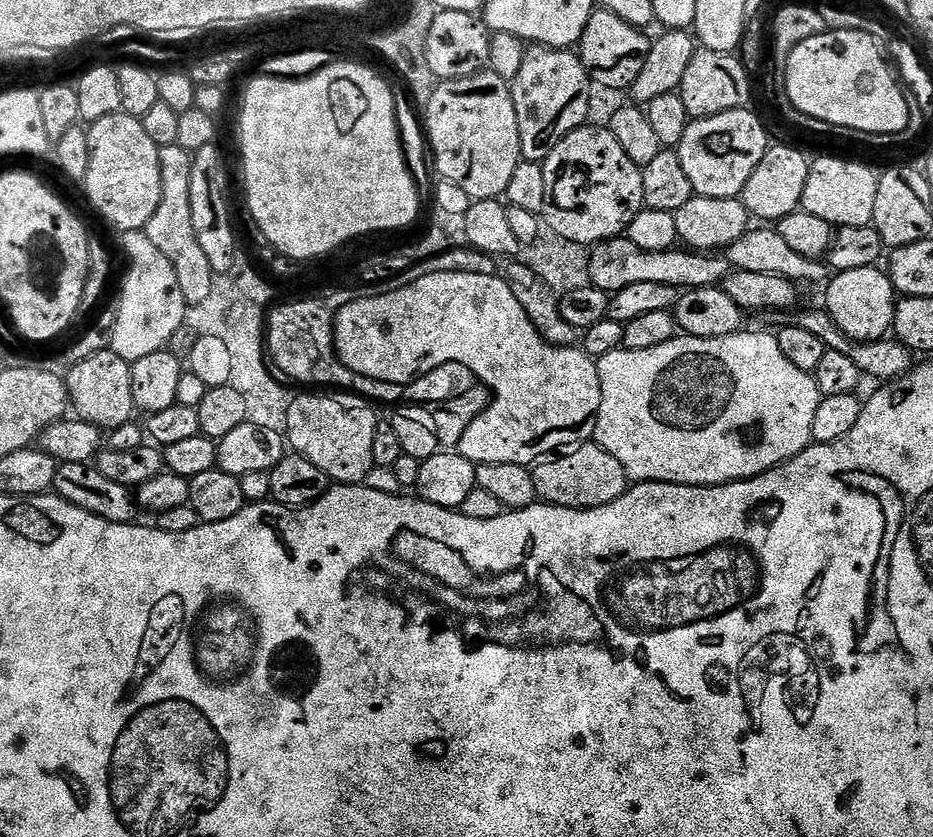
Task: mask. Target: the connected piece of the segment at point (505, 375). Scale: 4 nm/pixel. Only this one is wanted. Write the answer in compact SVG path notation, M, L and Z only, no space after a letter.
M438 273L427 275L413 285L403 287L393 293L382 294L381 297L362 298L360 301L352 301L349 305L342 306L335 318L336 353L342 363L358 375L365 375L366 378L377 379L378 382L398 383L409 385L417 376L425 376L433 372L438 366L446 366L446 362L458 362L462 366L470 366L474 370L477 381L484 384L491 392L491 400L496 403L496 420L492 420L492 432L476 432L472 436L472 452L459 452L462 458L470 463L497 464L498 462L514 462L515 464L535 465L537 462L559 453L561 450L571 449L593 439L596 431L595 416L602 406L602 382L598 374L596 360L584 351L583 347L571 346L560 347L551 339L545 339L530 320L529 314L522 308L514 292L507 285L500 274L472 273Z

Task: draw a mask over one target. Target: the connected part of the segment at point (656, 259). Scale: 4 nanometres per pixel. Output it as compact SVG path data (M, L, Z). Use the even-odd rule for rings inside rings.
M626 238L606 240L602 244L595 245L588 257L588 279L591 287L609 294L626 290L626 286L634 286L634 282L662 282L678 290L714 288L723 285L729 271L729 263L720 254L705 254L695 250L670 252L638 250L638 246L634 246L634 242Z

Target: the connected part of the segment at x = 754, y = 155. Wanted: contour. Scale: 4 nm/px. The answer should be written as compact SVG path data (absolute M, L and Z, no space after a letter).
M735 108L710 118L692 120L678 145L682 170L690 178L693 193L706 198L737 199L743 193L750 174L768 153L770 139L764 124L748 108Z

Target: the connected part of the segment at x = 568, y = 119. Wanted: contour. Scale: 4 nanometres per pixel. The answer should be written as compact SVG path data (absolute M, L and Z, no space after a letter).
M532 46L522 58L518 78L510 82L514 114L518 114L520 154L525 160L542 162L554 146L575 128L585 127L592 108L594 85L575 51L566 48Z

